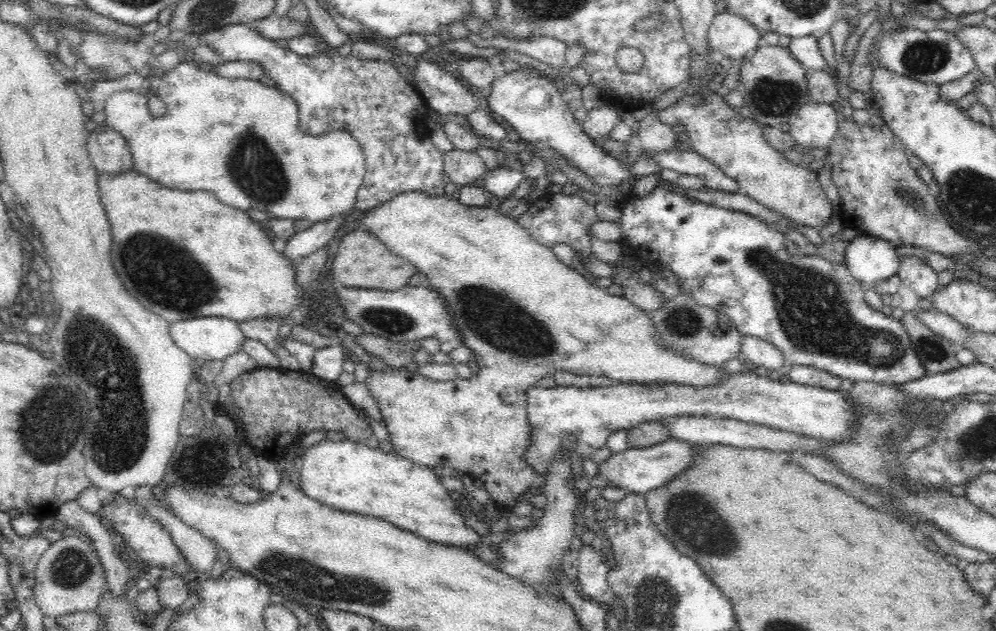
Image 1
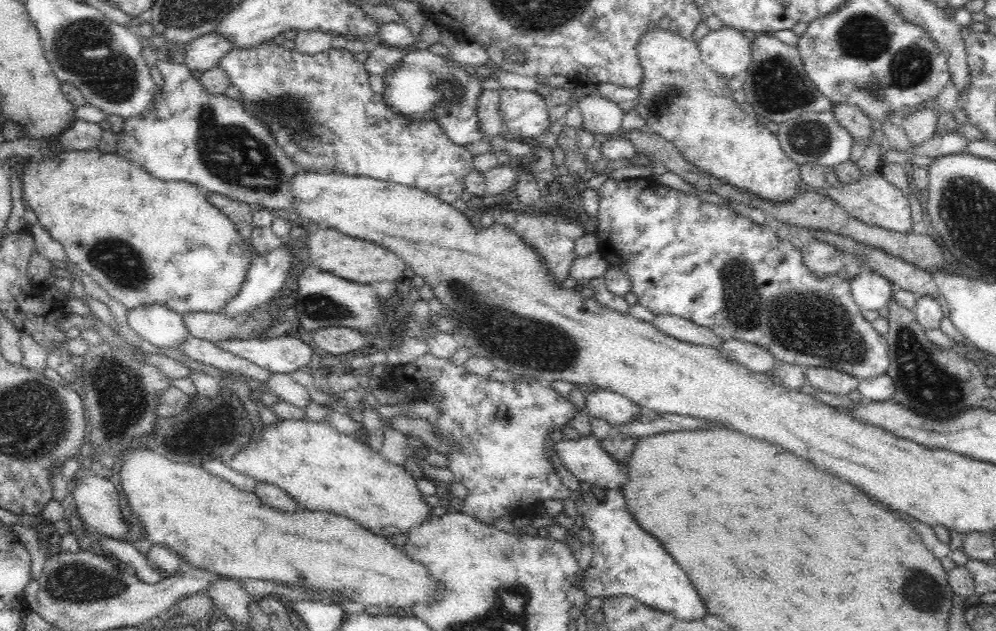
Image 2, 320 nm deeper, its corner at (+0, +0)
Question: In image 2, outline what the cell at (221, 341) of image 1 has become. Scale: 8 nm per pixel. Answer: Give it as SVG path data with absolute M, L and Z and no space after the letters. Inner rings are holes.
M162 304L130 308L126 319L132 331L157 347L176 349L189 336L182 315Z

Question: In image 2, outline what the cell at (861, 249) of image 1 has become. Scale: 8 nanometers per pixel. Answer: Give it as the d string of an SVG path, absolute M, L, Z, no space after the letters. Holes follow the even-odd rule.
M862 270L850 283L852 296L861 309L878 312L887 306L892 289L885 276L876 271Z

